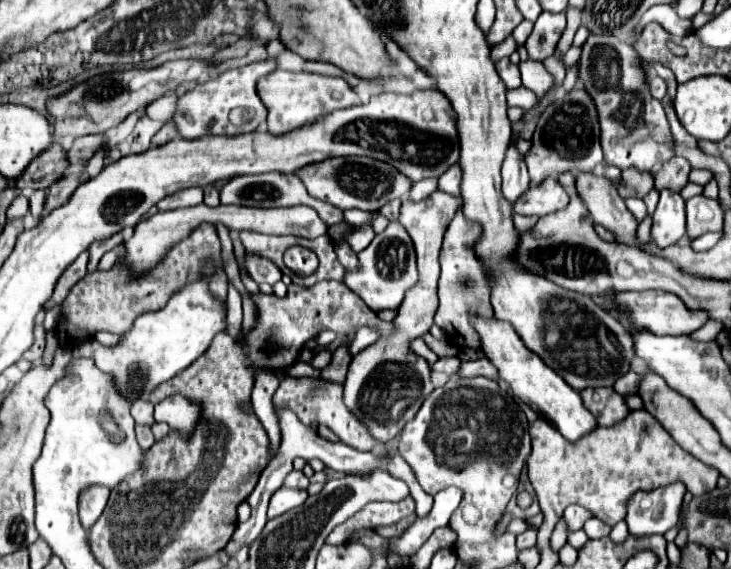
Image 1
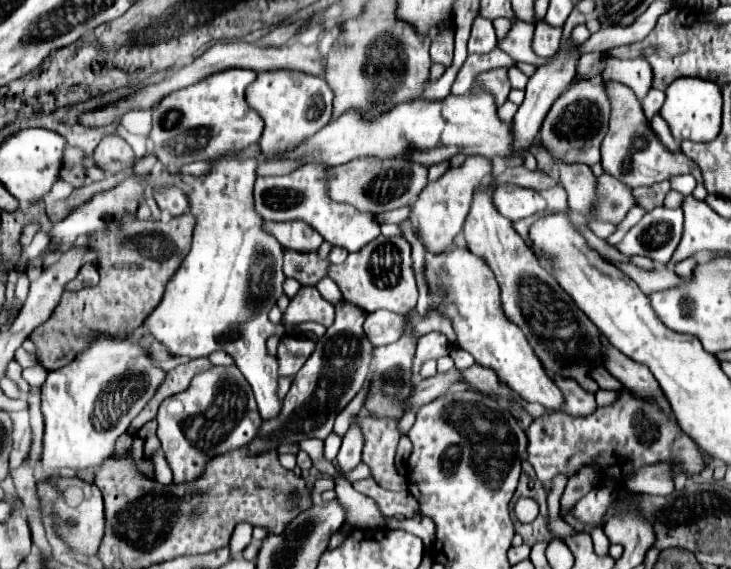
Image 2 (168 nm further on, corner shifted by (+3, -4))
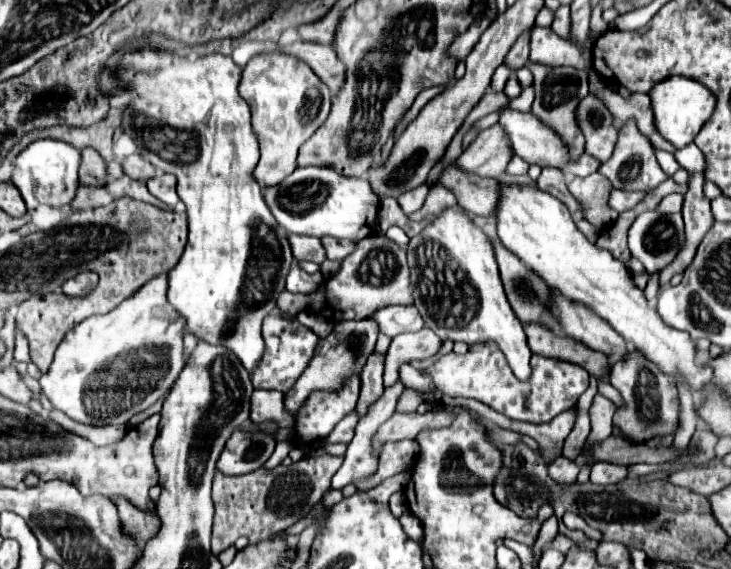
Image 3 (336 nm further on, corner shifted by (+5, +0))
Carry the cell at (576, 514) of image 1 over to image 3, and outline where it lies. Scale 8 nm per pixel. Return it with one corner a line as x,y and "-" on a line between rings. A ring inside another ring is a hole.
602,460
592,464
590,480
594,484
616,484
622,478
626,478
626,466
612,464
612,462
602,462

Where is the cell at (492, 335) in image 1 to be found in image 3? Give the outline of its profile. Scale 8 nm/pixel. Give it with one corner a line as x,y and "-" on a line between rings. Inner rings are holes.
448,208
442,210
418,236
410,238
406,254
414,288
414,306
420,310
426,328
430,328
440,340
466,344
494,340
504,352
512,372
520,380
530,378
532,352
522,322
518,322
506,302
490,238
462,210

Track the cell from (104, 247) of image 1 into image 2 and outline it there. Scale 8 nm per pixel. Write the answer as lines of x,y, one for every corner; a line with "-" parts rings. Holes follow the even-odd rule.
86,262
80,268
78,276
70,282
70,286
66,286
66,290
82,290
86,286
96,286
96,284
98,284
98,270
92,262

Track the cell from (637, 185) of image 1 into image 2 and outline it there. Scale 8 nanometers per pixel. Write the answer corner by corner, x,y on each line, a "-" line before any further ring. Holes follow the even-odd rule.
602,174
598,178
598,190
602,194
602,202
596,218
602,222
620,224
626,218
628,210
636,206
636,198
632,198
632,188
624,186
624,182
612,178
610,174

